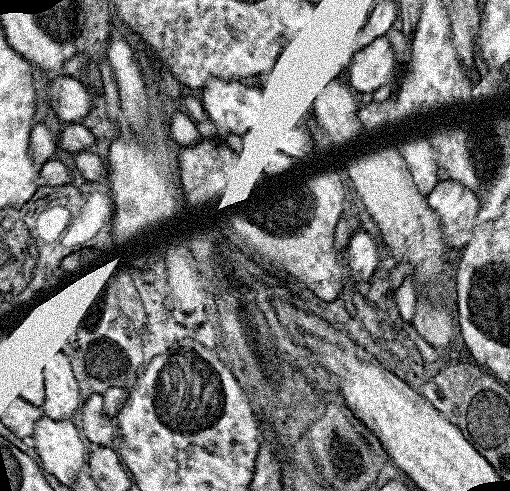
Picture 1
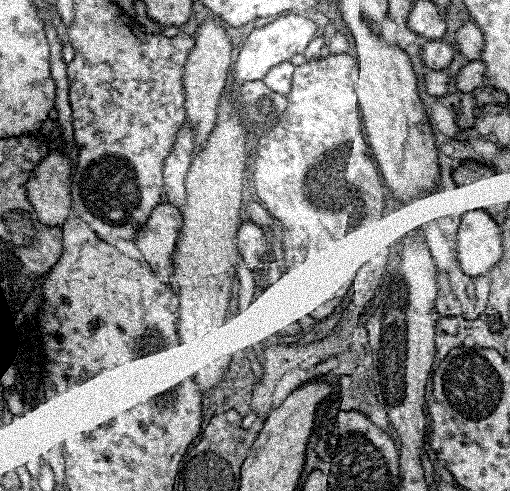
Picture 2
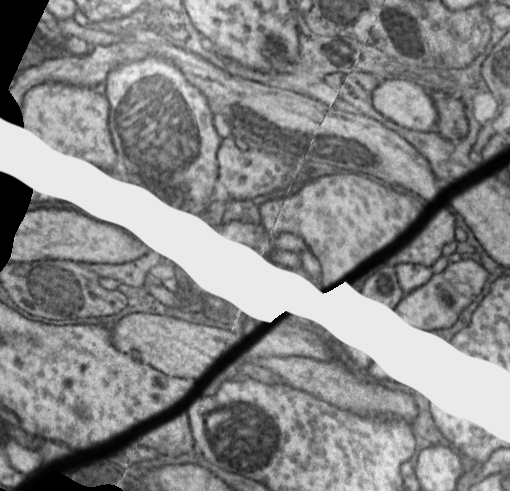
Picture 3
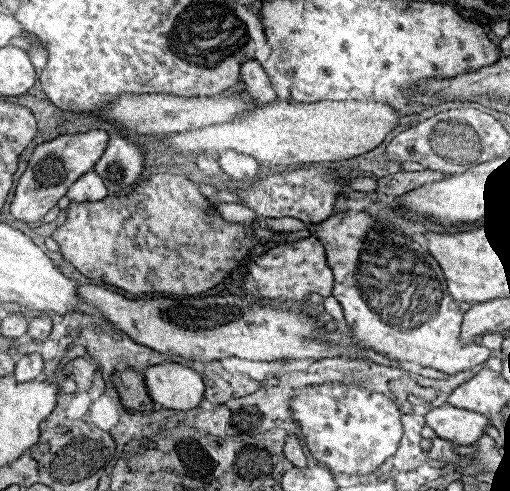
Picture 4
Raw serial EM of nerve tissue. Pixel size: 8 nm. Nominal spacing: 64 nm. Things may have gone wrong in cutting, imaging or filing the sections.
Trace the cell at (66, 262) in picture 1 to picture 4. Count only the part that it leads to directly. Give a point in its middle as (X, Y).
(130, 383)

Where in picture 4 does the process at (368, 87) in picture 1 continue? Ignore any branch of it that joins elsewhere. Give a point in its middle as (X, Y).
(13, 72)

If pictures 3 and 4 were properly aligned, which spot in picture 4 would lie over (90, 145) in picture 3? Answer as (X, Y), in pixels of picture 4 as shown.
(459, 257)

